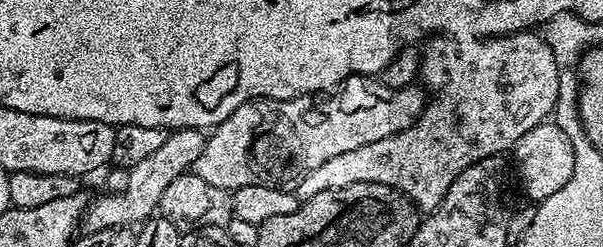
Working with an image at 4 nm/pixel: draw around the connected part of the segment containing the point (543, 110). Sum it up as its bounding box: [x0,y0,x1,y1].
[297,30,561,214]

